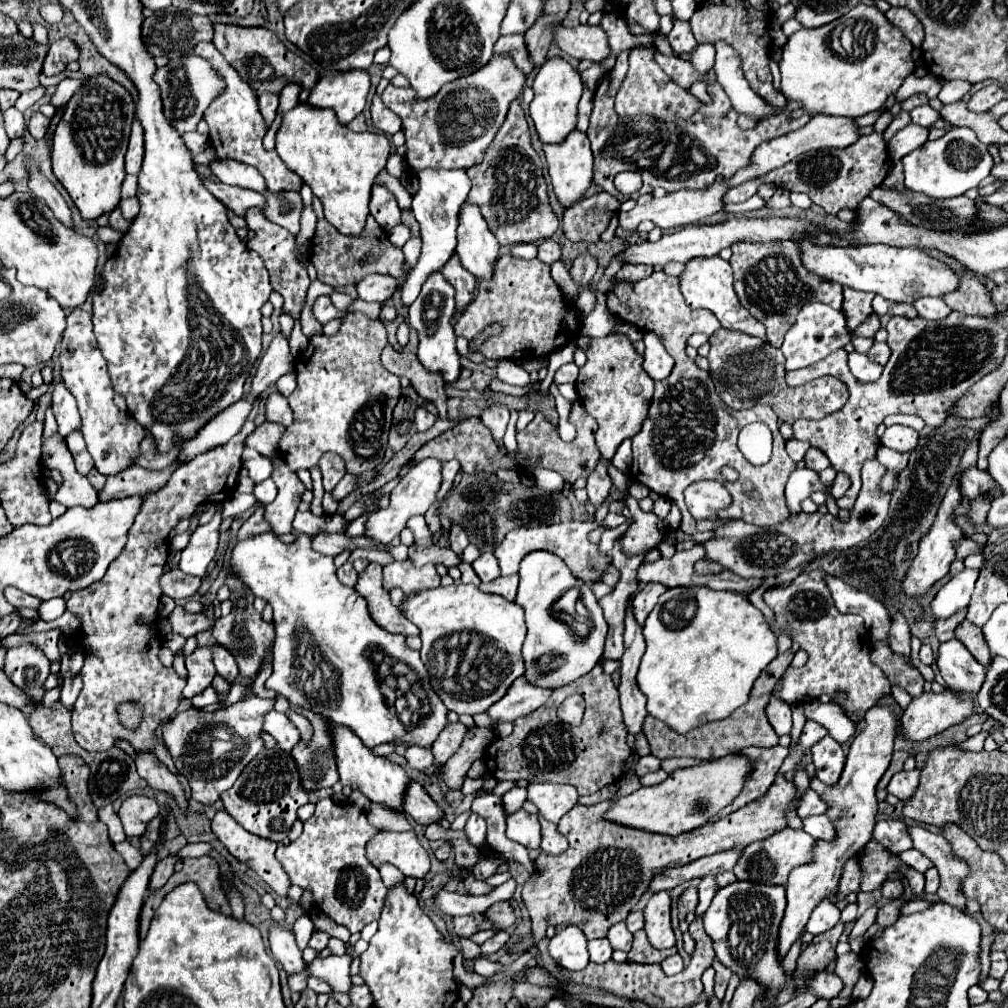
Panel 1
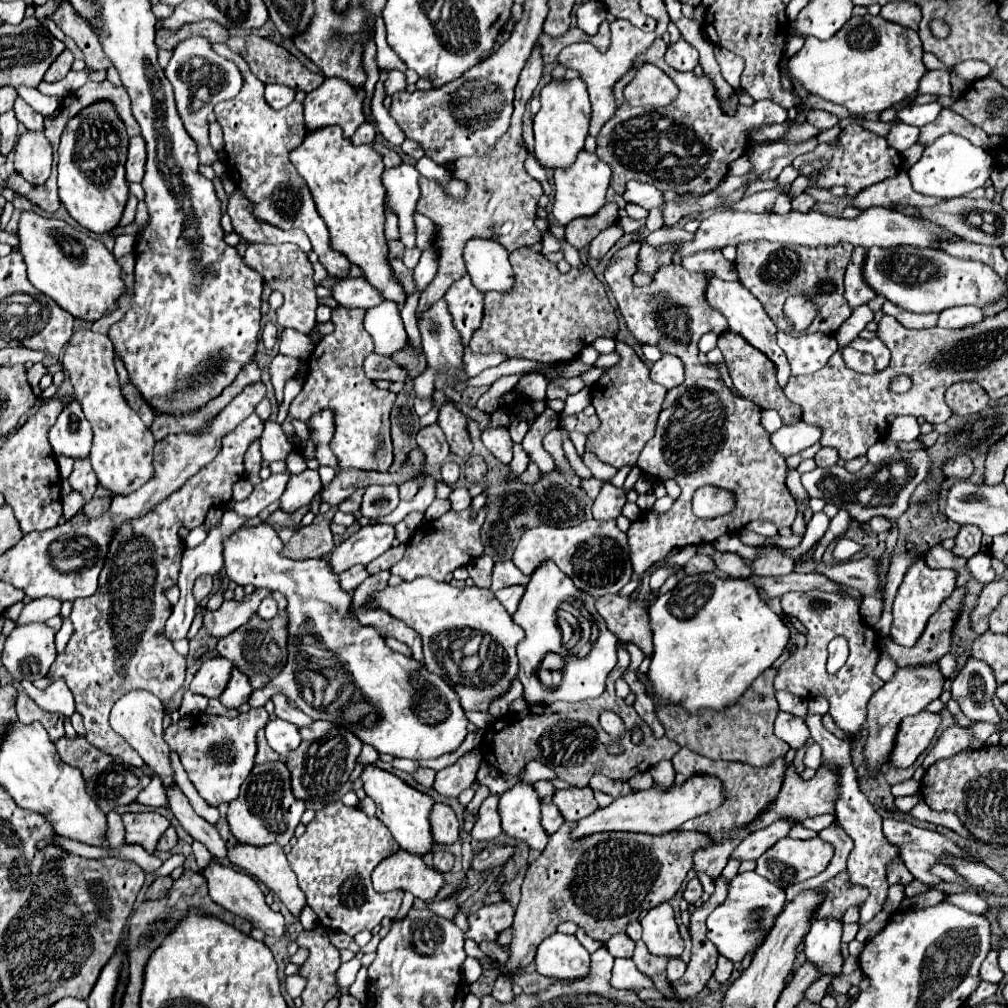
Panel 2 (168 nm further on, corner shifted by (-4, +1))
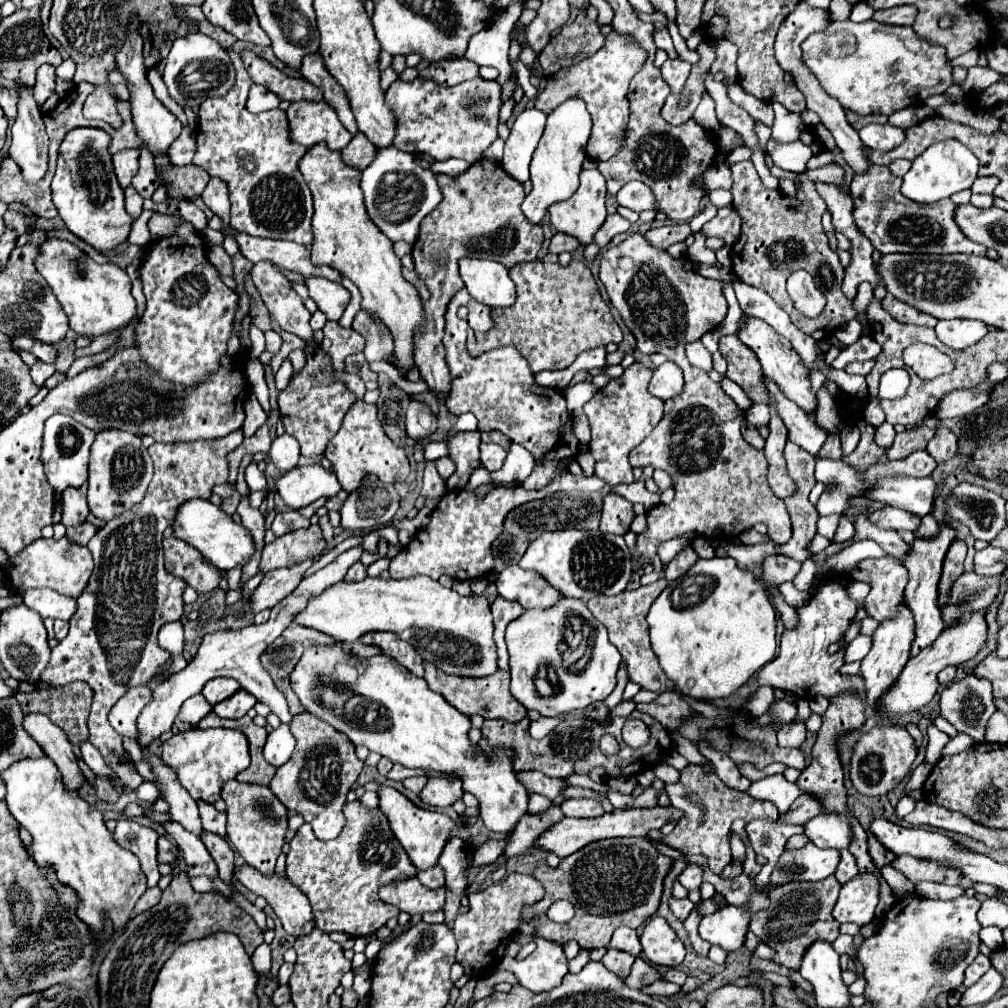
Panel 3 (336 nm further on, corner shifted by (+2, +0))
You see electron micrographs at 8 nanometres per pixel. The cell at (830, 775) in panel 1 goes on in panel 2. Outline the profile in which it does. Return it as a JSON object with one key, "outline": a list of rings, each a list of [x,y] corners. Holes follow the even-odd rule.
{"outline":[[[809,714],[807,716],[807,726],[811,730],[811,738],[821,746],[821,752],[823,752],[823,764],[837,774],[839,778],[839,796],[835,800],[835,816],[837,816],[837,822],[843,826],[843,830],[853,838],[855,846],[849,854],[849,860],[847,860],[847,870],[849,870],[849,880],[859,884],[859,886],[865,886],[869,888],[869,898],[863,902],[861,908],[861,920],[859,924],[867,924],[883,906],[885,902],[885,894],[887,894],[887,880],[885,880],[885,868],[891,860],[895,858],[901,858],[899,856],[899,846],[891,844],[883,830],[881,830],[881,816],[875,812],[875,808],[869,804],[867,796],[861,792],[859,788],[859,778],[857,778],[857,770],[851,762],[851,746],[849,742],[843,742],[839,740],[837,736],[833,736],[829,730],[825,730],[825,726],[821,724],[821,716],[819,714]]]}

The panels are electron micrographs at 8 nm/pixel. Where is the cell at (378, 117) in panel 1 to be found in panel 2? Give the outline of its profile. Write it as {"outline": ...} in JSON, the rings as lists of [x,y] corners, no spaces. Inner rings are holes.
{"outline":[[[389,70],[387,80],[385,80],[385,96],[391,96],[399,90],[405,90],[405,74],[399,70]]]}

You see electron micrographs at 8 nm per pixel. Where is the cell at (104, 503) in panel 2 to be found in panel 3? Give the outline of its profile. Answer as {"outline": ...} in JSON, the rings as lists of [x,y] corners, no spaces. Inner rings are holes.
{"outline":[[[85,521],[85,525],[79,525],[77,529],[67,529],[67,539],[77,545],[87,545],[89,539],[95,535],[95,531],[97,529]]]}

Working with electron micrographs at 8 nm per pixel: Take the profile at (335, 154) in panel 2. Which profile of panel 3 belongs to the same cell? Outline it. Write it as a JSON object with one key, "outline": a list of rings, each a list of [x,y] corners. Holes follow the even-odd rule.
{"outline":[[[315,145],[299,161],[299,169],[313,193],[313,247],[311,261],[315,265],[329,265],[347,279],[351,279],[363,301],[361,309],[379,319],[393,337],[393,353],[385,357],[397,371],[407,377],[415,367],[413,363],[413,337],[415,329],[425,323],[423,301],[417,289],[403,279],[401,259],[393,251],[393,241],[389,241],[375,225],[369,221],[363,205],[363,193],[359,187],[361,173],[341,161],[339,151],[331,151],[325,145]]]}

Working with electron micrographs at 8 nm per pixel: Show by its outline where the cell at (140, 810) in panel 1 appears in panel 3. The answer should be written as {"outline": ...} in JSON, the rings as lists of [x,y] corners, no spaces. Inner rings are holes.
{"outline":[[[131,819],[117,821],[115,829],[115,841],[131,851],[139,861],[141,869],[147,877],[147,887],[155,887],[159,881],[159,869],[157,869],[157,833],[151,827],[143,827]]]}

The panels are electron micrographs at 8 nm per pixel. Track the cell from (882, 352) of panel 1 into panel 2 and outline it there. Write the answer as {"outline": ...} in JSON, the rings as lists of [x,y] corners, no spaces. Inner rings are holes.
{"outline":[[[857,338],[857,340],[851,342],[850,346],[859,351],[869,352],[869,354],[875,358],[875,366],[877,366],[877,370],[887,368],[887,364],[889,364],[889,360],[891,360],[891,352],[889,352],[889,348],[887,348],[879,338],[870,340]]]}

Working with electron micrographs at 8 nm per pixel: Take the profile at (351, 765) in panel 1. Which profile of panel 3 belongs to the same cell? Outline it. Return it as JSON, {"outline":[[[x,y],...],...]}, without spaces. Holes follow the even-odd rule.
{"outline":[[[379,785],[379,807],[385,811],[385,815],[389,817],[389,825],[395,833],[395,837],[401,841],[403,849],[407,851],[411,863],[423,871],[423,869],[429,869],[429,867],[435,867],[447,841],[451,837],[459,837],[463,839],[467,845],[471,843],[471,833],[467,831],[465,825],[457,825],[455,821],[451,821],[447,815],[443,813],[437,813],[437,811],[427,811],[427,809],[419,809],[415,807],[405,795],[401,795],[399,791],[395,791],[393,787],[387,787],[387,785]]]}

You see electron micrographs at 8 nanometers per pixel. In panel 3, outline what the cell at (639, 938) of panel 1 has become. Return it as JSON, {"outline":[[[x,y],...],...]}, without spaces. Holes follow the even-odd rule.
{"outline":[[[635,959],[633,969],[631,969],[629,977],[625,979],[625,985],[631,989],[643,989],[643,987],[651,985],[653,981],[659,981],[659,973],[645,959]]]}

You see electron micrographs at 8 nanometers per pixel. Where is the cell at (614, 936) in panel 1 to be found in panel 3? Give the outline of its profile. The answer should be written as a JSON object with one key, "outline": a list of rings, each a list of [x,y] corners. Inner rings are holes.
{"outline":[[[607,951],[605,957],[601,959],[601,963],[611,971],[615,973],[619,979],[625,979],[631,971],[631,965],[633,965],[635,957],[629,955],[629,953],[617,953],[617,951]]]}

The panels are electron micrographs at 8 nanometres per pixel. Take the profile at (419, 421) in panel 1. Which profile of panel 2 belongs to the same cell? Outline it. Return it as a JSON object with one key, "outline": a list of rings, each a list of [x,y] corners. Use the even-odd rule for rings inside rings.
{"outline":[[[437,422],[419,430],[417,444],[425,452],[427,464],[439,464],[449,454],[449,444],[447,444],[447,440],[445,440],[445,436],[443,436],[443,432],[441,432]]]}

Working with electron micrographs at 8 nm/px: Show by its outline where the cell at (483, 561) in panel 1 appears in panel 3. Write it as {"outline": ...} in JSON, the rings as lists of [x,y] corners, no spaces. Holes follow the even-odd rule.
{"outline":[[[511,565],[501,571],[497,591],[503,599],[517,601],[523,609],[549,609],[563,595],[539,573],[521,569],[519,565]]]}

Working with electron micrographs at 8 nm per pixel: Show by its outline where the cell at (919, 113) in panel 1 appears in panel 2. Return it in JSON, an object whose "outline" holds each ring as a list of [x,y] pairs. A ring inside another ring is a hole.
{"outline":[[[931,102],[931,104],[911,104],[911,106],[905,106],[897,118],[905,124],[913,124],[913,126],[925,126],[929,122],[933,122],[941,112],[941,104],[937,102]]]}

